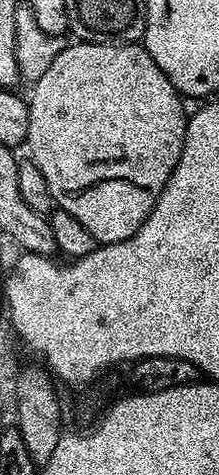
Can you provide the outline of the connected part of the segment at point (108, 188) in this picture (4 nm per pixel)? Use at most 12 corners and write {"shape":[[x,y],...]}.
{"shape":[[66,45],[28,94],[55,207],[128,240],[180,160],[145,45]]}

